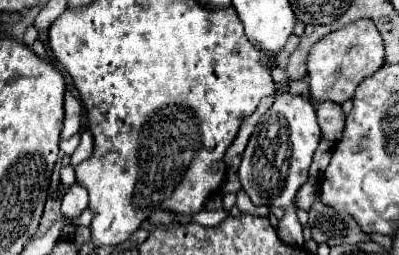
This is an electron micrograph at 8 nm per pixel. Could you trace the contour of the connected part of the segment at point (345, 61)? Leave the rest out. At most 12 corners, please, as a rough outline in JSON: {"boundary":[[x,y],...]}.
{"boundary":[[371,19],[325,35],[307,59],[309,97],[343,103],[383,67]]}

